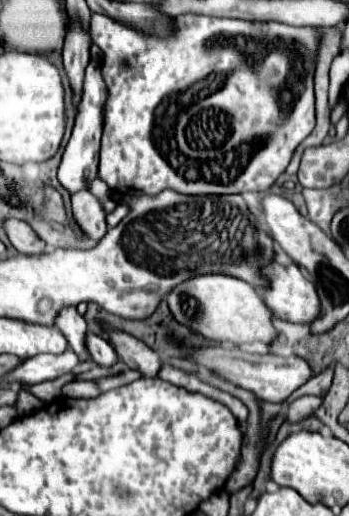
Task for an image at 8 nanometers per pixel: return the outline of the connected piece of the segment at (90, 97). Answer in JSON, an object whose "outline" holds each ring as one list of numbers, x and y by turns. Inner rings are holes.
{"outline":[[90,63,86,67,86,79,84,79,84,95,82,103,76,115,76,123,72,129,72,137,64,149,62,163,58,167,58,181,60,185,72,195,74,191,88,189,88,183,96,179,98,173,98,151,100,151,100,135,102,135,102,113,104,113,104,103,108,97,108,89,104,85,104,79,100,75,98,63]]}

